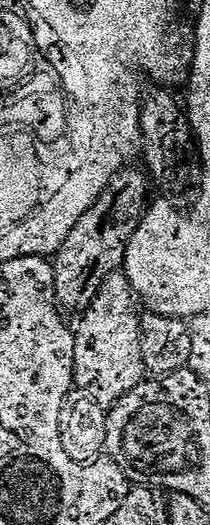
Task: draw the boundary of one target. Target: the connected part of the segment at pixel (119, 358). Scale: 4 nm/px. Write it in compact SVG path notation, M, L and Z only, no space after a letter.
M124 272L107 276L99 288L93 303L85 309L80 319L81 327L76 327L75 333L75 368L73 369L73 384L80 393L95 400L106 408L116 407L122 400L130 397L129 393L147 378L143 364L143 348L139 348L139 328L141 327L142 311L139 309L139 299L134 294L131 284Z

